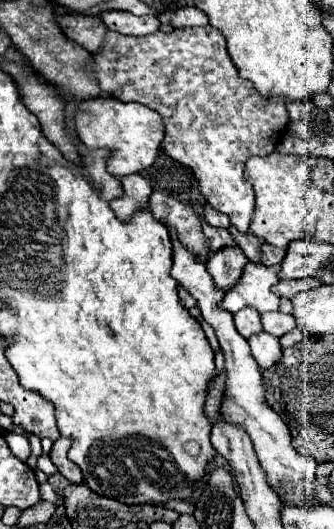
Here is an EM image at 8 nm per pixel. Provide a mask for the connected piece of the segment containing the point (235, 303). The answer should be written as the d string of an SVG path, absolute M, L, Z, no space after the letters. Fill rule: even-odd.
M247 262L243 268L243 276L231 290L225 292L221 308L229 310L231 314L239 312L245 306L257 308L263 312L273 312L279 308L279 298L271 292L271 286L279 282L277 278L279 266L263 266L255 262Z

